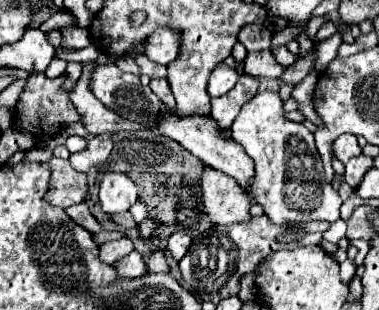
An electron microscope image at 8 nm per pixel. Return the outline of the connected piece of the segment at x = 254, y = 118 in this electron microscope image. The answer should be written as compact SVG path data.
M267 90L253 96L241 108L231 132L231 138L239 142L255 162L255 178L251 178L249 194L275 224L289 226L307 220L339 220L341 198L325 180L313 134L303 124L285 120L283 100L275 92Z

